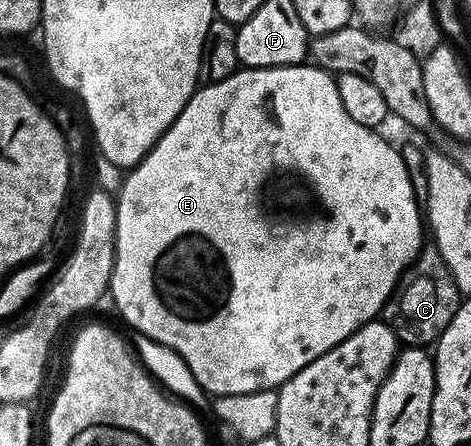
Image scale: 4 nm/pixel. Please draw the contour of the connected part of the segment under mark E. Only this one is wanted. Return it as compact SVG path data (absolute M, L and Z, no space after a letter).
M317 64L256 68L255 70L240 68L236 73L224 80L199 85L193 96L188 100L184 112L180 112L180 116L176 116L176 120L170 125L168 132L164 132L164 136L160 136L160 140L156 145L146 153L144 160L140 160L140 164L136 164L123 177L122 187L116 194L116 256L114 257L114 267L110 277L109 301L114 301L119 316L131 326L130 330L133 333L151 337L157 344L172 348L172 352L179 353L184 363L188 364L188 368L192 370L192 374L195 376L197 383L200 384L200 388L206 390L208 395L219 398L220 396L240 396L244 392L277 390L292 376L296 376L296 372L300 372L300 368L308 368L308 364L312 364L312 360L316 360L316 356L324 356L324 352L328 352L328 348L336 348L336 344L348 340L348 336L352 336L352 332L356 332L364 324L375 321L381 315L387 302L389 302L394 289L398 287L398 281L402 278L402 273L410 267L410 263L414 261L414 257L417 256L419 250L423 249L424 214L420 209L419 195L416 193L412 180L408 176L408 168L404 168L402 151L397 145L394 147L388 139L381 138L378 133L377 129L364 124L356 124L356 120L352 120L352 116L348 116L348 111L344 109L344 104L340 100L335 75L331 74L329 70L322 69Z

